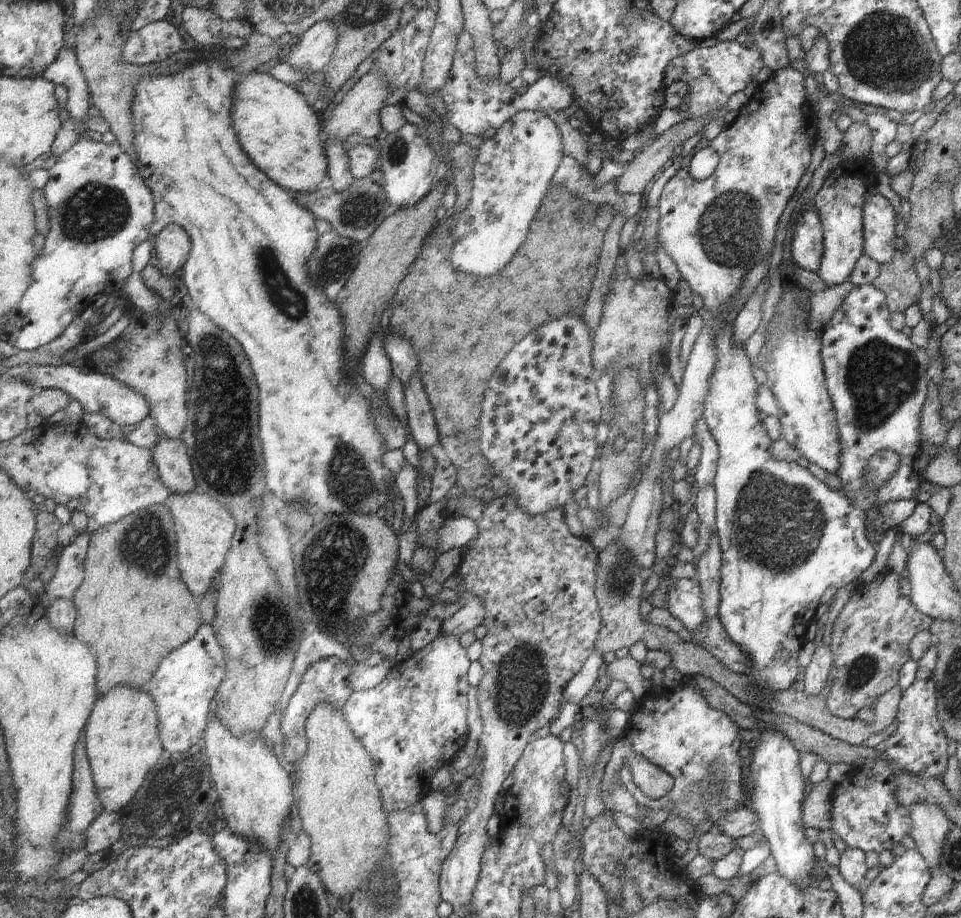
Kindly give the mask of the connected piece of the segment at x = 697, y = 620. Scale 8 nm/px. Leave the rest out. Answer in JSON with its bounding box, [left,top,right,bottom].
[668,579,705,631]

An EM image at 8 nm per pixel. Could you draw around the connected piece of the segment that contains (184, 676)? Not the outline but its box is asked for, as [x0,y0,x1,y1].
[148,623,229,754]

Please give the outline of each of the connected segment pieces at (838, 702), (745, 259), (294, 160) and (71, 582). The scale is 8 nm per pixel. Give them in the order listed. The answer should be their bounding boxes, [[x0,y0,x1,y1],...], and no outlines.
[[826,567,933,719],[658,67,819,325],[234,71,330,193],[51,532,91,600]]

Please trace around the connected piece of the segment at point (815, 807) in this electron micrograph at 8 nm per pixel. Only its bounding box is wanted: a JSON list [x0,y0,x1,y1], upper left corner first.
[802,779,833,830]

